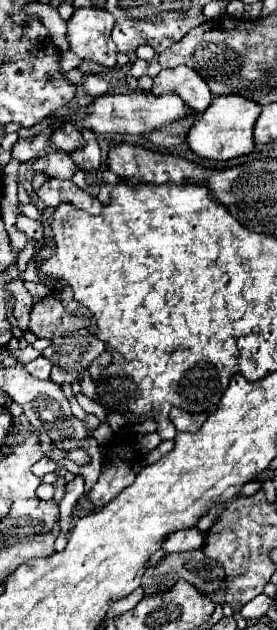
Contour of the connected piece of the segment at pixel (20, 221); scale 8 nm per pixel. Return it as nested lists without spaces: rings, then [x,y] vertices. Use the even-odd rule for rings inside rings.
[[[18,208],[18,211],[17,227],[19,227],[21,231],[25,231],[25,235],[27,235],[29,239],[35,239],[35,241],[37,241],[37,247],[43,245],[43,227],[41,227],[41,223],[37,223],[37,221],[26,217],[20,208]]]

